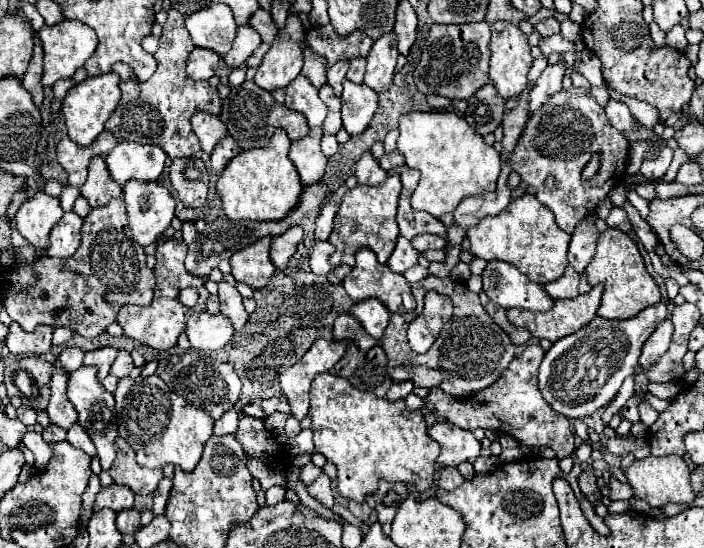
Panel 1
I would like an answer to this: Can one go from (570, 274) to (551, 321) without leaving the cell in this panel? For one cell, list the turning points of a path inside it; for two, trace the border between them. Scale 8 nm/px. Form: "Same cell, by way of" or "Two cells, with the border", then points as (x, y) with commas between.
Two cells, with the border (554, 301), (574, 299), (575, 297), (578, 297), (580, 294)

